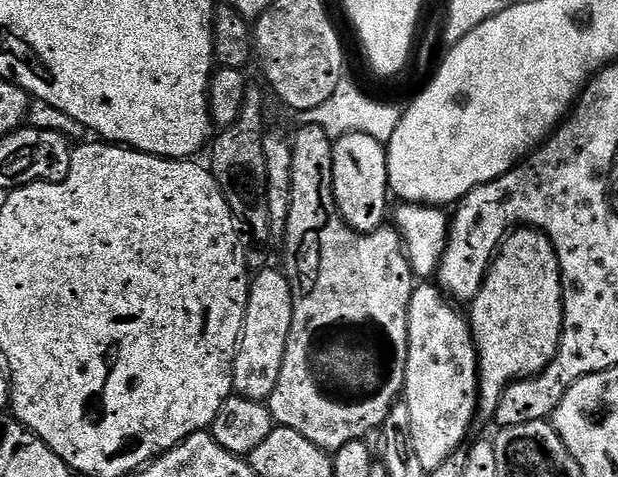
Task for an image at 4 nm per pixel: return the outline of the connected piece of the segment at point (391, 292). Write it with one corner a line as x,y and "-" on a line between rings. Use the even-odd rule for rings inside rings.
317,126
296,127
297,135
292,135
293,163
291,164
291,208
287,216
287,228
285,229
285,241
283,249
289,258
297,265
297,271
291,274
293,288
293,315
291,316
291,332
287,336
287,348
283,352
283,364
277,370
277,383
270,392
267,405
273,413
273,421
276,425
286,426
299,436
307,436
311,444
330,452
336,452
343,448
343,444
351,444
364,439
365,434
376,431
385,422
390,408
402,397
405,389
405,369
407,368
407,312
411,304
415,275
405,255
405,245
401,242
401,236
392,225
386,224
373,234
360,234
355,232
341,218
337,205
333,199
333,142
327,132

